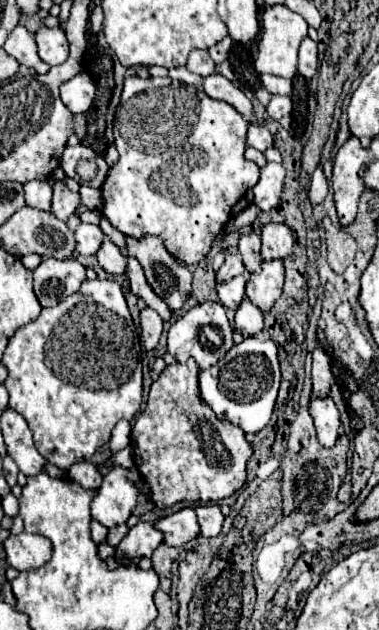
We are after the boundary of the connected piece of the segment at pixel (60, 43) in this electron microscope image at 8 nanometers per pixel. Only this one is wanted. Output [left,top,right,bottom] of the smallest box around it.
[35,27,69,65]

